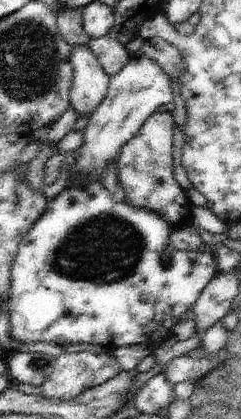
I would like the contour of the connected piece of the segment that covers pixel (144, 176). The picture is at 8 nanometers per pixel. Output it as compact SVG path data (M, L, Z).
M165 111L156 112L141 132L129 142L121 152L118 162L120 187L124 188L125 202L135 208L149 208L153 212L161 212L163 216L169 214L169 208L173 204L179 204L190 208L191 200L188 191L183 189L175 174L175 114Z

